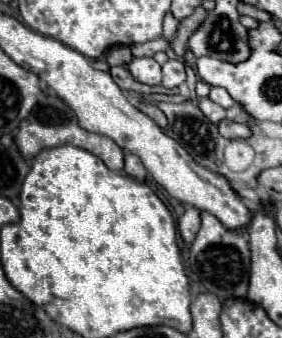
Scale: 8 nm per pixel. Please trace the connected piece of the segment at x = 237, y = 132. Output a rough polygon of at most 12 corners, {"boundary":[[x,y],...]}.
{"boundary":[[222,120],[218,130],[224,138],[248,138],[246,124]]}

